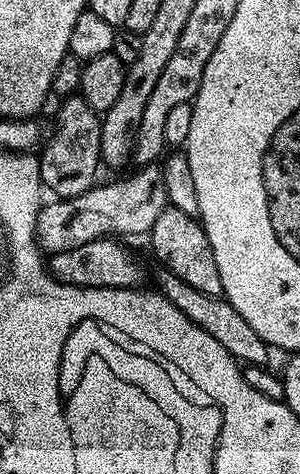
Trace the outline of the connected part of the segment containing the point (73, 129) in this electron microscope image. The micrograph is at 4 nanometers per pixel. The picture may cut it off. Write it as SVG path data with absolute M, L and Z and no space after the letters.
M71 95L60 104L58 125L54 137L42 153L39 154L39 169L45 188L61 200L81 197L97 182L96 173L101 168L102 152L100 135L102 134L101 116L88 107L87 101L80 95Z

